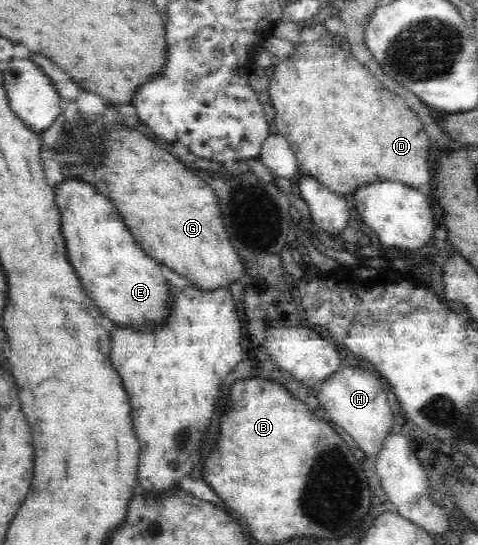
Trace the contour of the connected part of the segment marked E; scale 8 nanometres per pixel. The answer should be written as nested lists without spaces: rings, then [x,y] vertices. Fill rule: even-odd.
[[[62,178],[53,188],[59,209],[61,237],[65,241],[66,257],[76,272],[87,296],[93,298],[107,322],[119,327],[154,327],[166,317],[171,302],[169,282],[163,276],[161,264],[143,252],[142,246],[130,234],[116,206],[91,184],[77,178]]]

